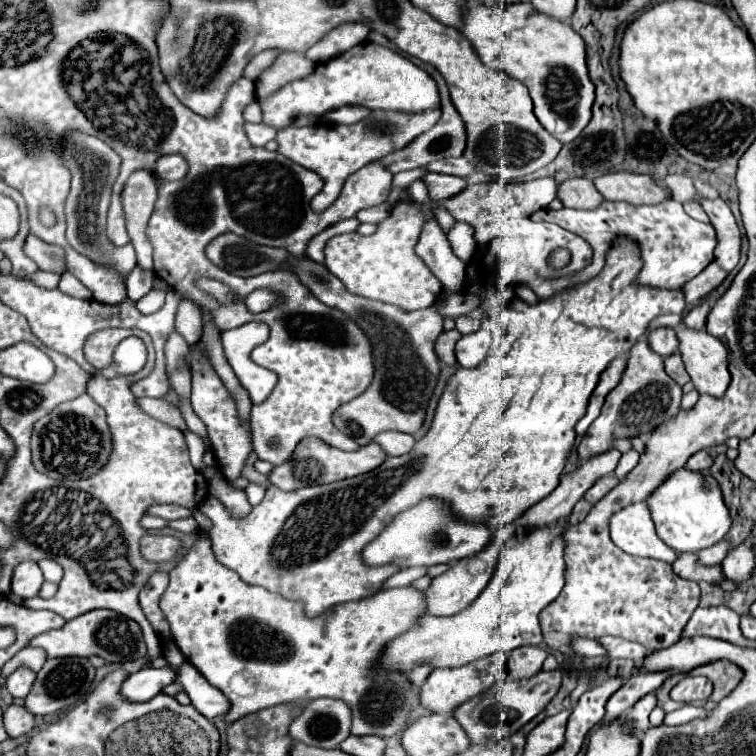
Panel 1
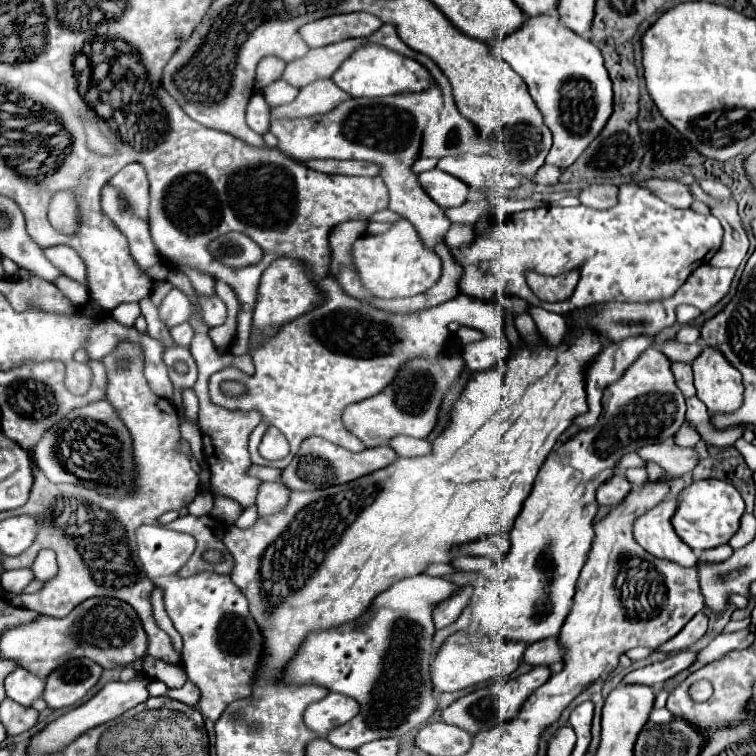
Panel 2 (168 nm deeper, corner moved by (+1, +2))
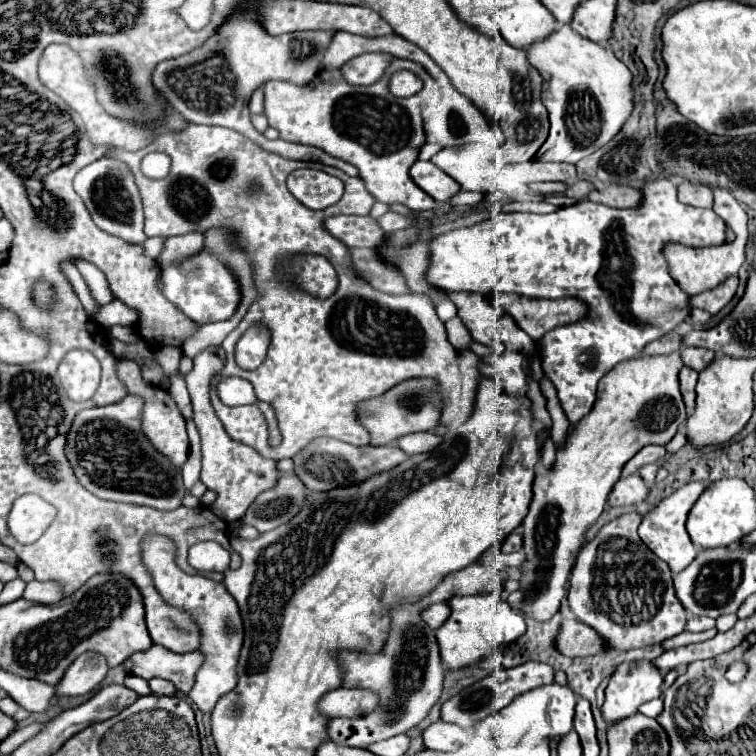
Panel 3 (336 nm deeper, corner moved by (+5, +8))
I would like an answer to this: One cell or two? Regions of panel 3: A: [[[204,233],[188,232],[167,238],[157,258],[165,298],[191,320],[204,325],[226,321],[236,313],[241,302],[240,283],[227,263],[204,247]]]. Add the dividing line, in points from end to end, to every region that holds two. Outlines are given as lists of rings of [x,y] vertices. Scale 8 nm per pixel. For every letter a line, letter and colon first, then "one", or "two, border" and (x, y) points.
A: two, border (203, 247), (181, 261), (168, 264), (161, 269)

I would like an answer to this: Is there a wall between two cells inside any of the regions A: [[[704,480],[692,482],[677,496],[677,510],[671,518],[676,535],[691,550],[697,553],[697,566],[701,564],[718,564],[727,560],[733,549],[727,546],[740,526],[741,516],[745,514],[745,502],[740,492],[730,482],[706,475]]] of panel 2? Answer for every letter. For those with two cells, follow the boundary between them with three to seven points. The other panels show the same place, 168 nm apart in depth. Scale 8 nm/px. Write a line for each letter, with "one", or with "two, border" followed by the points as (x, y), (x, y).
A: two, border (726, 545), (720, 544), (709, 547), (697, 553)

